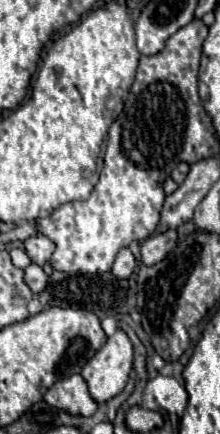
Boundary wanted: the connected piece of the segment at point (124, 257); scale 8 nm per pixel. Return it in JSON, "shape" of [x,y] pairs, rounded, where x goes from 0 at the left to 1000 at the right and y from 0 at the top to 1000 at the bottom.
{"shape":[[[582,569],[545,574],[545,583],[527,588],[527,601],[518,601],[518,611],[509,611],[518,638],[536,638],[536,643],[591,638],[591,634],[609,629],[609,620],[618,620],[618,601],[609,601],[609,588],[591,583],[591,574],[582,574]]]}

